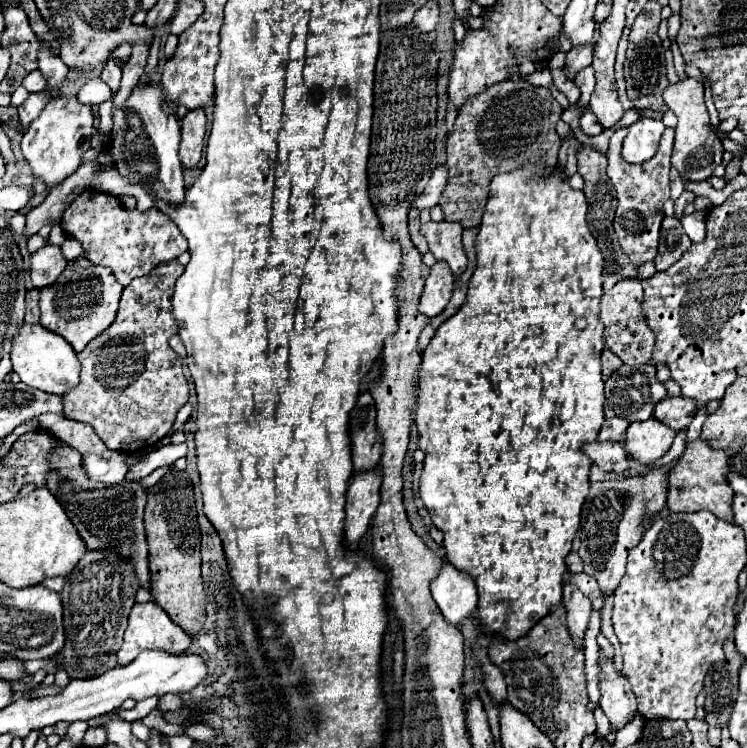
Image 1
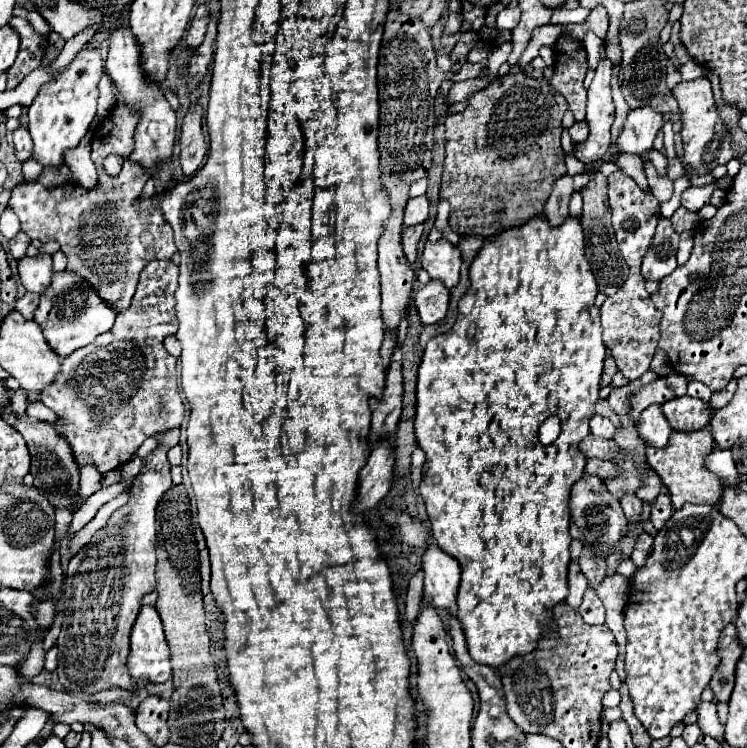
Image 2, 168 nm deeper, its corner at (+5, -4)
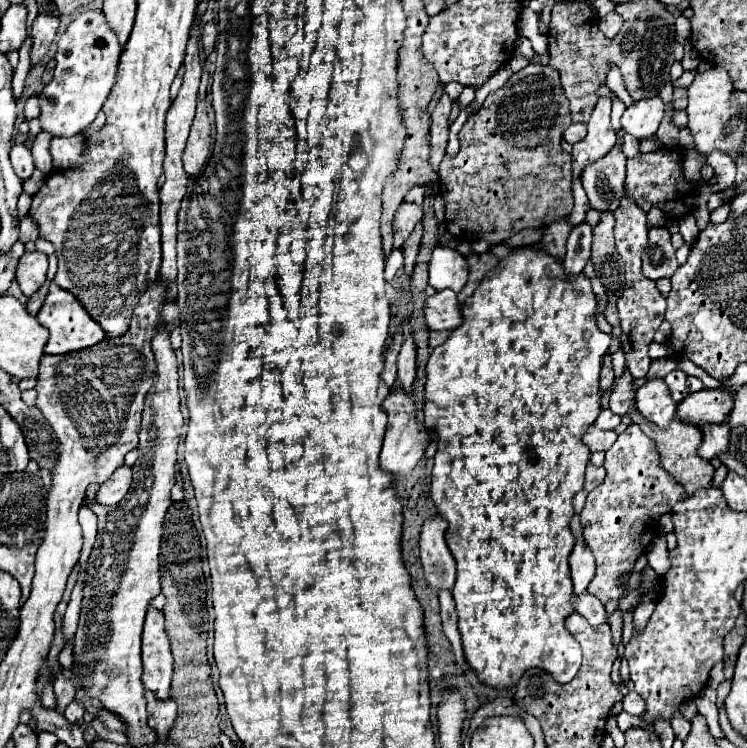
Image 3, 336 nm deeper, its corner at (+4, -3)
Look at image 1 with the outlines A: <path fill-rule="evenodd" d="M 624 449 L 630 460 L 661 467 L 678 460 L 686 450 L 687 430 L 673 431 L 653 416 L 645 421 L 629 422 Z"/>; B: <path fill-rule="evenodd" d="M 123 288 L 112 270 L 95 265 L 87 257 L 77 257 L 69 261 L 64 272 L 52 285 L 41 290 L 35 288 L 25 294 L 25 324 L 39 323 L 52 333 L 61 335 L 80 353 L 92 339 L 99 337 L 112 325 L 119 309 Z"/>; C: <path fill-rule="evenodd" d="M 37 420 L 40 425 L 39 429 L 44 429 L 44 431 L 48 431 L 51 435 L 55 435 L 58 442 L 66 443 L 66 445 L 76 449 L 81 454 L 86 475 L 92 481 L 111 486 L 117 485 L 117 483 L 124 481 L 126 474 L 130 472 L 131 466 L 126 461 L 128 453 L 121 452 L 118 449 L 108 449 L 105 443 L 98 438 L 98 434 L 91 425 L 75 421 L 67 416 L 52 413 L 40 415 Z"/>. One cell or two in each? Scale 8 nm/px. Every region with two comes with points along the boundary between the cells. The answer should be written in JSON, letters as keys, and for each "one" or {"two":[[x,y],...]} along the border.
{"A":{"two":[[676,431],[669,448],[653,466]]},"B":{"two":[[39,290],[38,306],[39,321]]},"C":"one"}

